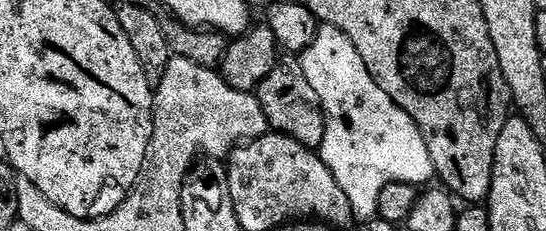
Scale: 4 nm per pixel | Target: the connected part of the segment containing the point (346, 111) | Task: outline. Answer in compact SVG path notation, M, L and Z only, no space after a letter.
M320 26L313 41L298 56L309 85L315 90L318 106L327 120L321 154L325 165L337 177L337 185L349 197L350 214L374 212L381 189L390 183L427 185L436 178L425 137L419 127L373 81L361 61L361 53L336 27Z

